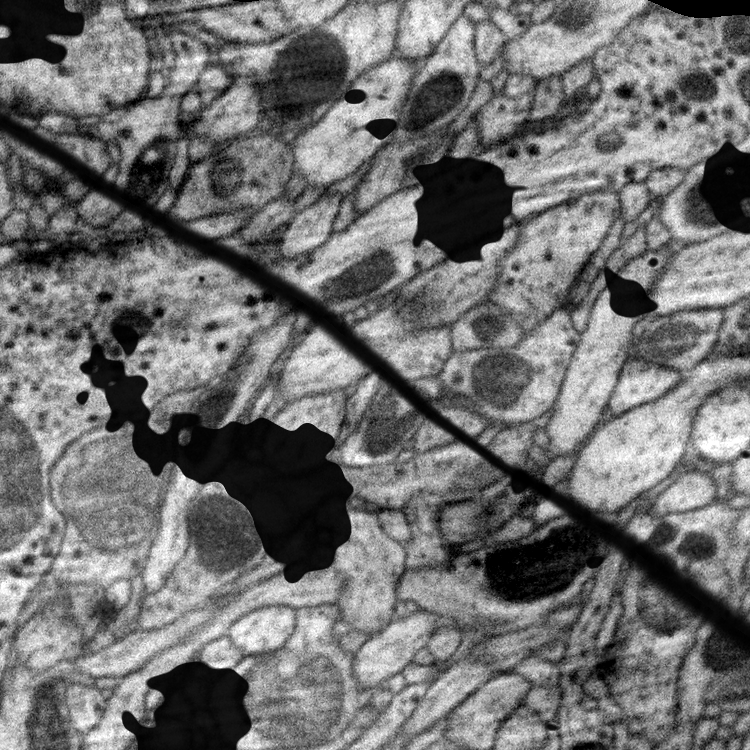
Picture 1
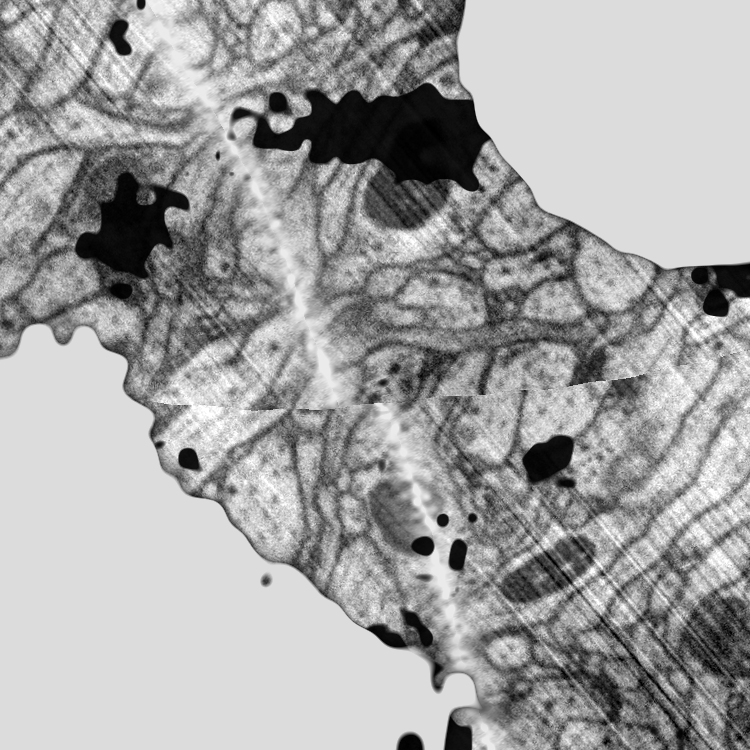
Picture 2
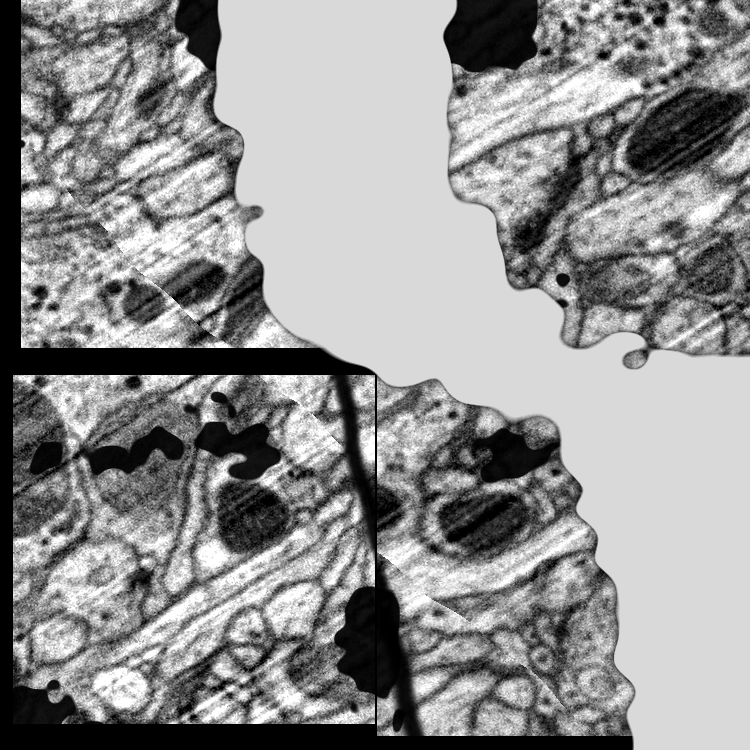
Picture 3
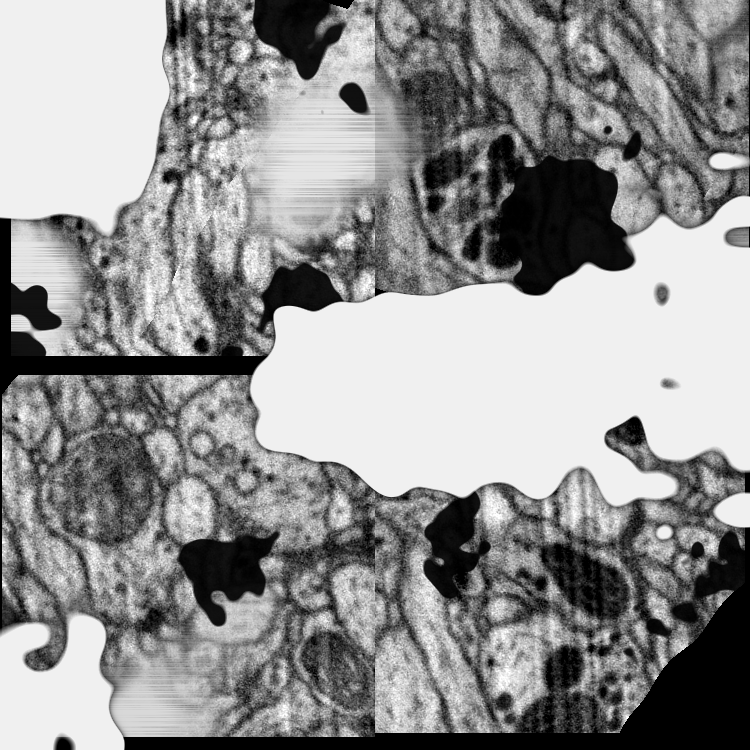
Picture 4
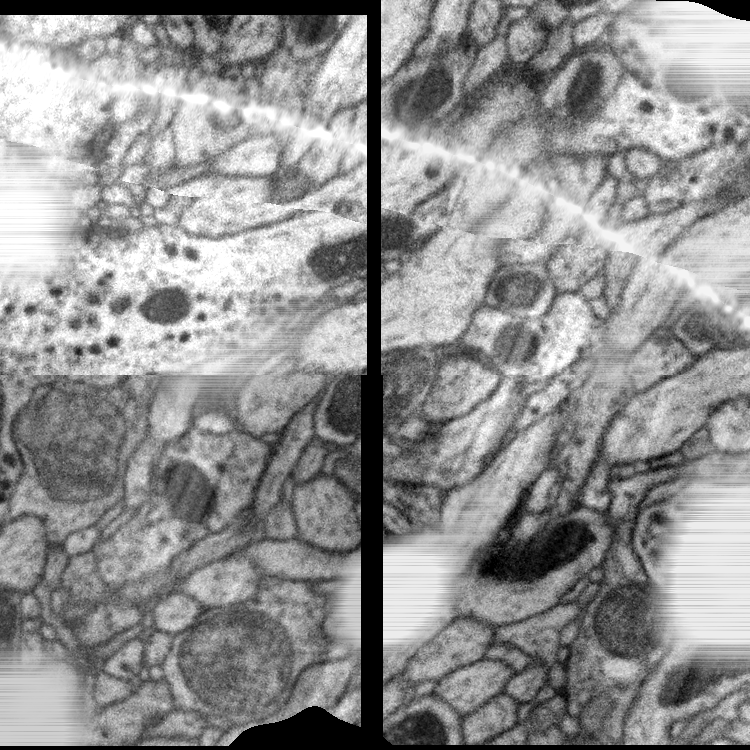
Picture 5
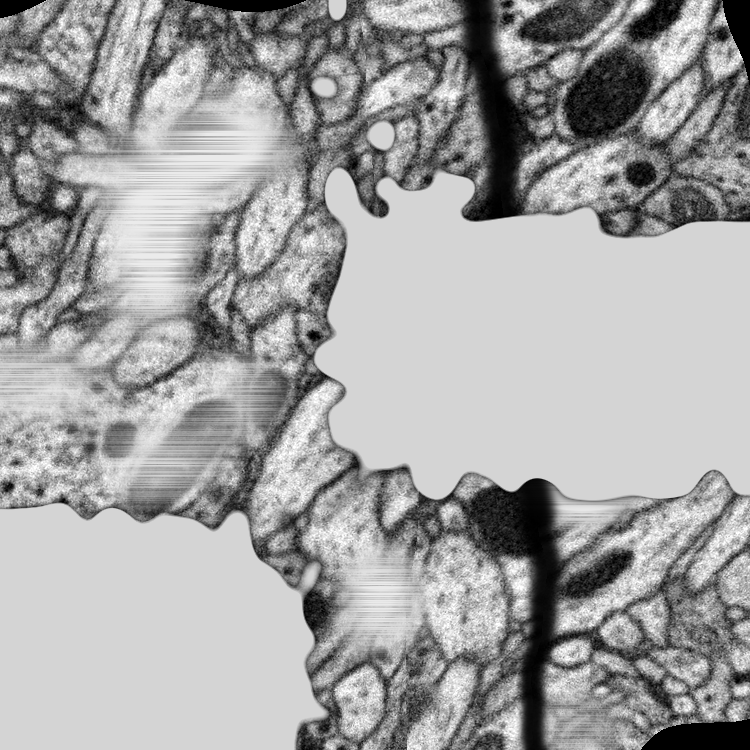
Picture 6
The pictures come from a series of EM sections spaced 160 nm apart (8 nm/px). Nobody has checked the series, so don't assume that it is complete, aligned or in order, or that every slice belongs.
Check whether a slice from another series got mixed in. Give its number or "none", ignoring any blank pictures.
none

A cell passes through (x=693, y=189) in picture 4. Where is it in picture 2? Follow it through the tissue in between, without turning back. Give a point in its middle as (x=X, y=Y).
(x=557, y=302)

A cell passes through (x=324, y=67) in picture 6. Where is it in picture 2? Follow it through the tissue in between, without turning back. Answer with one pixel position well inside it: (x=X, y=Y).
(x=276, y=29)

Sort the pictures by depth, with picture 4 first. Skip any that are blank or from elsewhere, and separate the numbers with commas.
4, 5, 1, 3, 6, 2

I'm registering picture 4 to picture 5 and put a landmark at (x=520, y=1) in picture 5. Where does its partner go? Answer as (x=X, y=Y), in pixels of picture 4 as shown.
(x=683, y=524)

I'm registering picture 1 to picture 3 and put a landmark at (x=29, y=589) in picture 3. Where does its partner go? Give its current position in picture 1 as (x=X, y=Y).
(x=3, y=608)

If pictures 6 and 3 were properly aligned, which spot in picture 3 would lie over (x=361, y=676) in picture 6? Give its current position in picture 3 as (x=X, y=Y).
(x=292, y=595)

